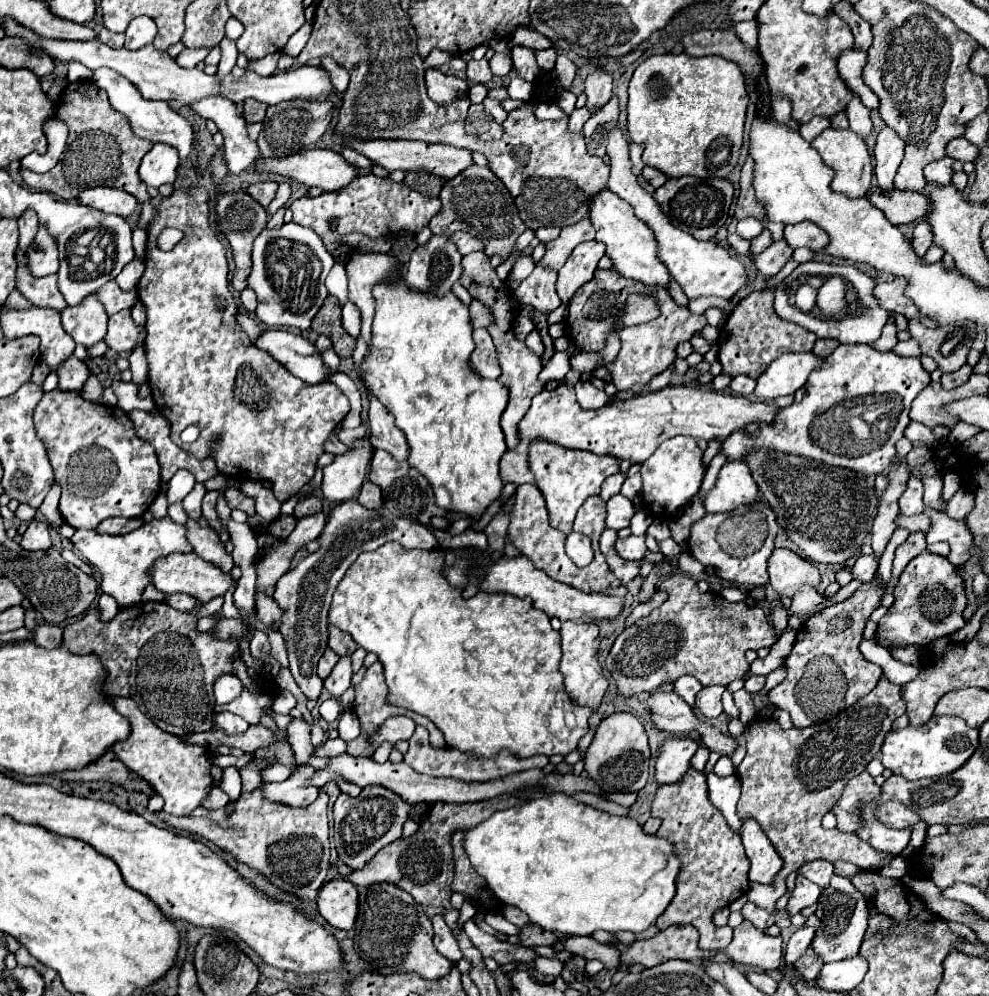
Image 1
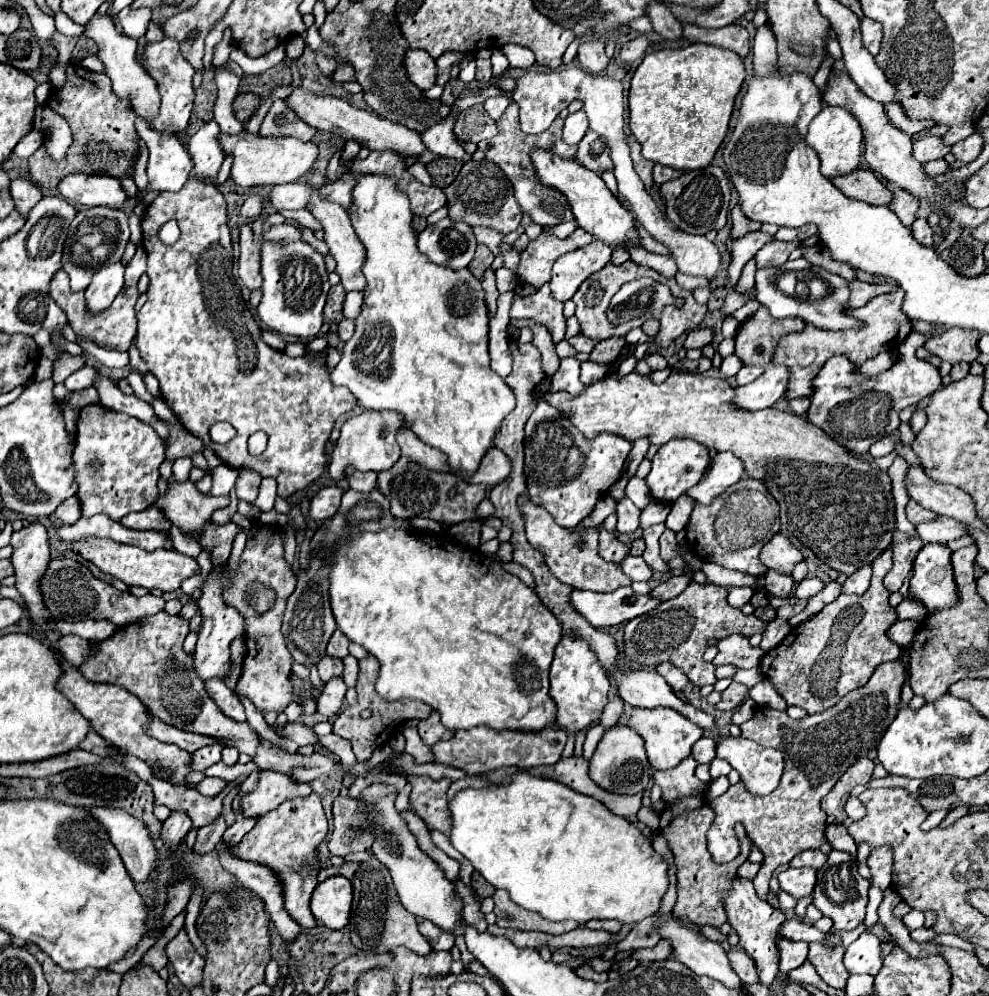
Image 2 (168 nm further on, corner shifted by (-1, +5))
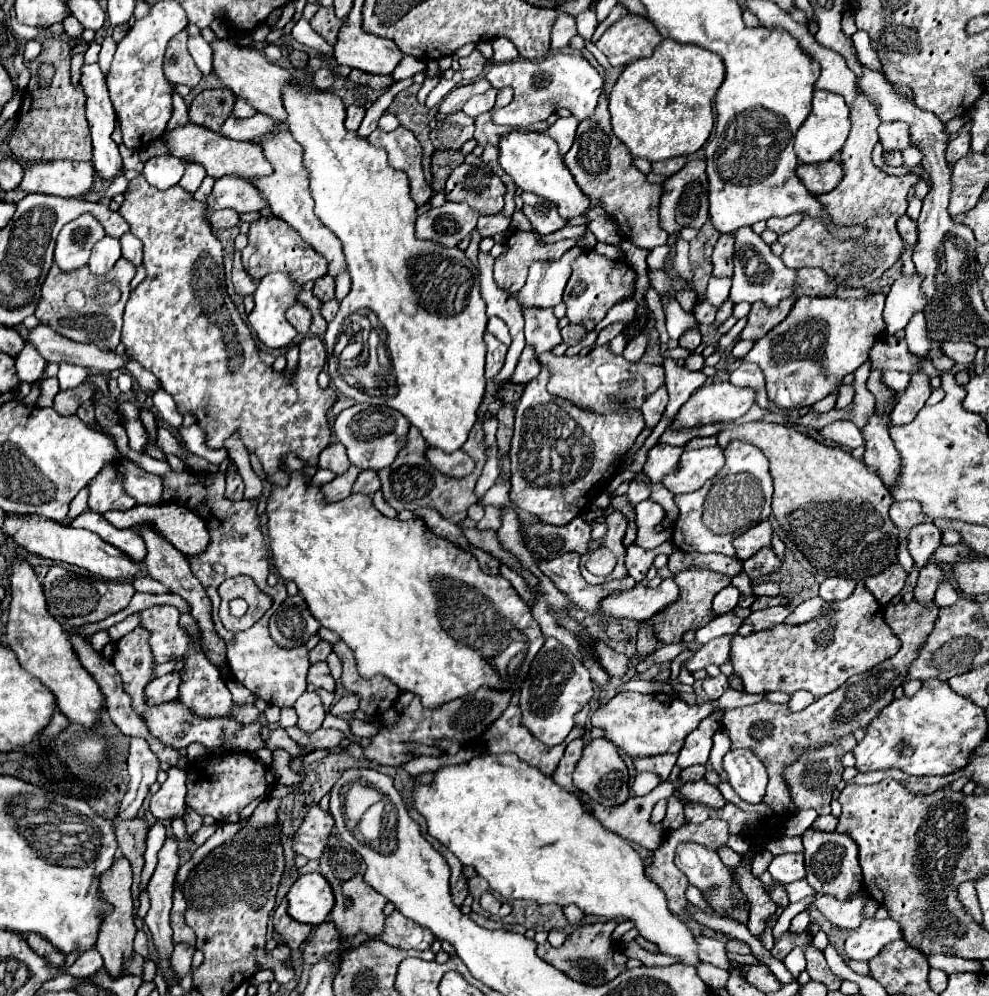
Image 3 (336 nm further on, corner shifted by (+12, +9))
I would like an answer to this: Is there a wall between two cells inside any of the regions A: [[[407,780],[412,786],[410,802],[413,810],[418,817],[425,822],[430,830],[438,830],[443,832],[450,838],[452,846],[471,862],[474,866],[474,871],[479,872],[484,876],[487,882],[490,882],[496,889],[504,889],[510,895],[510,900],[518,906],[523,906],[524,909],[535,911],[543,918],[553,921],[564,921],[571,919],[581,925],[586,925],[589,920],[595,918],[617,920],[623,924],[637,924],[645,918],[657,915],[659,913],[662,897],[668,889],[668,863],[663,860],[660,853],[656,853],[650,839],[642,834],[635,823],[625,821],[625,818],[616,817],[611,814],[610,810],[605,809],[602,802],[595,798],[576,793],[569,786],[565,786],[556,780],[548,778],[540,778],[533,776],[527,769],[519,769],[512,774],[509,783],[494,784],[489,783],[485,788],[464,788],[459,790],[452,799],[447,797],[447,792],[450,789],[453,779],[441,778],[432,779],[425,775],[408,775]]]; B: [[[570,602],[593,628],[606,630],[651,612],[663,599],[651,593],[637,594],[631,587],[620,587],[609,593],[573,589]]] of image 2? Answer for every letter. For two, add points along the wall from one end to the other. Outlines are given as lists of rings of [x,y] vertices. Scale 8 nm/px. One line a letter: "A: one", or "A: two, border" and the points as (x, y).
A: two, border (448, 798), (447, 809), (450, 814), (451, 823), (448, 835)
B: one

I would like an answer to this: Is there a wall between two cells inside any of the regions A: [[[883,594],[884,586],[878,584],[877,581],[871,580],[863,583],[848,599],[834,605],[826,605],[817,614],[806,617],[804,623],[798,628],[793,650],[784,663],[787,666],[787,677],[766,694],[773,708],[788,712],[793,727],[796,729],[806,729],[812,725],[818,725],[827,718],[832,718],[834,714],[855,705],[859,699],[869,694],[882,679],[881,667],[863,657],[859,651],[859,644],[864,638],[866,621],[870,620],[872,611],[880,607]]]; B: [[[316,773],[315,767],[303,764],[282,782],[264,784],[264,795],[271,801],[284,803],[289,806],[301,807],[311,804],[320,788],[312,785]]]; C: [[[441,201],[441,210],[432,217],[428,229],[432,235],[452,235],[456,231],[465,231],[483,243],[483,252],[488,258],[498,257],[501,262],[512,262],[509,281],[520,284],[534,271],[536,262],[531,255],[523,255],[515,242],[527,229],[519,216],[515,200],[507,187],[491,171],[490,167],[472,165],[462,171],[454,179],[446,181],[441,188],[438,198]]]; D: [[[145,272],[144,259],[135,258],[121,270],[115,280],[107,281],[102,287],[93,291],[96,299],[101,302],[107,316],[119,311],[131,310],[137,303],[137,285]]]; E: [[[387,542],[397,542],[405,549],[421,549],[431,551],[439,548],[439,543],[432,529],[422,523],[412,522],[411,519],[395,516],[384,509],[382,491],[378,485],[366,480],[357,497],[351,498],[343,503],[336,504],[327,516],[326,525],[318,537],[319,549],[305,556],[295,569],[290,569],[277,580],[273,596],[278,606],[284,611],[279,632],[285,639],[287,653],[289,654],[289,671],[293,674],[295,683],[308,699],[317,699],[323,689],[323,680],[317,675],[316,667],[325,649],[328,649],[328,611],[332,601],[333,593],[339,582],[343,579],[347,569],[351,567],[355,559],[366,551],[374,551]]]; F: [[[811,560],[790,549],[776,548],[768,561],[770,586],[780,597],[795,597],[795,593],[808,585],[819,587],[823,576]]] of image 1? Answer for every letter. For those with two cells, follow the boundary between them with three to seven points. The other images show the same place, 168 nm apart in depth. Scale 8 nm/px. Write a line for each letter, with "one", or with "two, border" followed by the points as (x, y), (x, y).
A: one
B: one
C: one
D: two, border (113, 280), (124, 291), (135, 290)
E: two, border (357, 497), (357, 501), (362, 506), (370, 509), (383, 508)
F: one

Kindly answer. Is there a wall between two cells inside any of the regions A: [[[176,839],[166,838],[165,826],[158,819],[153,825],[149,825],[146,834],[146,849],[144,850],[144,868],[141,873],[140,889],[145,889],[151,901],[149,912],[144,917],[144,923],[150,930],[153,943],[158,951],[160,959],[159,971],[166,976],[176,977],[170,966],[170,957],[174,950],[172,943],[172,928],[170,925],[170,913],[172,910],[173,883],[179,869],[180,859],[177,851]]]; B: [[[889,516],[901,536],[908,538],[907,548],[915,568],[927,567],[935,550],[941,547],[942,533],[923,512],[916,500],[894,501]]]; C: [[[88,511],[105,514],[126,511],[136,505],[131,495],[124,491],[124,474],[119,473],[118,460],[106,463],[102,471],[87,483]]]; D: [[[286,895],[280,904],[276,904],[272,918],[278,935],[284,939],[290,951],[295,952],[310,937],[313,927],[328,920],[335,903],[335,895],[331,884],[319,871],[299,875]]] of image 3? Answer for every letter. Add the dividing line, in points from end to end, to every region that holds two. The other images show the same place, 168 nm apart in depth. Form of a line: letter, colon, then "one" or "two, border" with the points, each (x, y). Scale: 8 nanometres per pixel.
A: two, border (166, 838), (158, 849), (155, 867), (145, 889)
B: two, border (930, 520), (915, 525), (907, 535)
C: one
D: two, border (286, 896), (286, 911), (297, 921), (307, 923), (312, 927)

